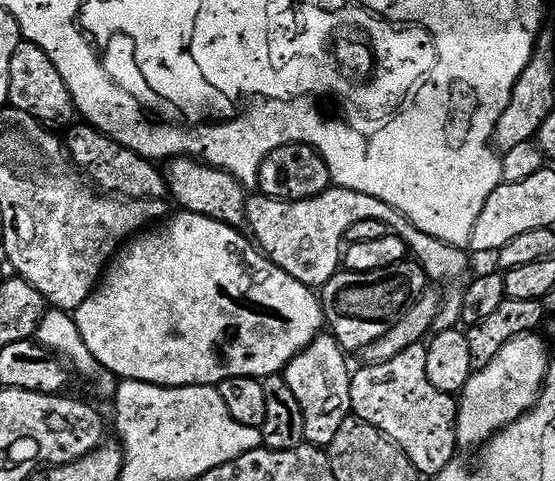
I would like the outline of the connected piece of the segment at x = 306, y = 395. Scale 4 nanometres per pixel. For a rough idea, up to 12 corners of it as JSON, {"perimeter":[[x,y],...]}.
{"perimeter":[[315,337],[284,368],[309,445],[352,412],[346,350]]}

